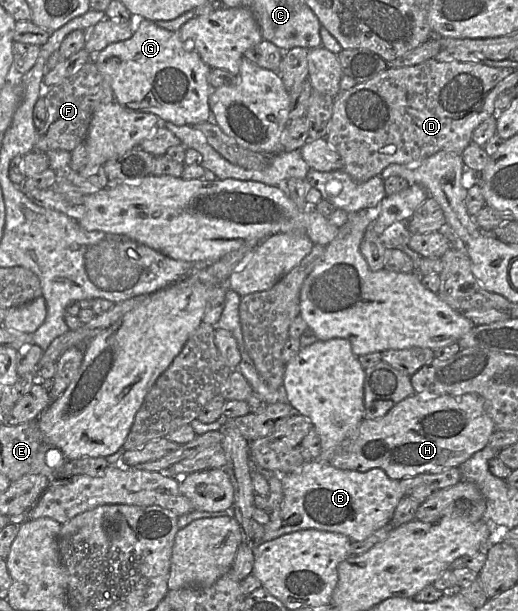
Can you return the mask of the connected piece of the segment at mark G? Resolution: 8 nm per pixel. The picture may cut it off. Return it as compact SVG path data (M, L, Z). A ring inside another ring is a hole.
M143 19L131 38L109 44L94 56L92 61L109 82L115 101L123 108L135 112L153 113L177 126L194 126L208 121L211 114L209 106L211 86L208 82L211 68L203 62L196 51L191 49L190 45L181 40L179 33L165 30L155 22Z

